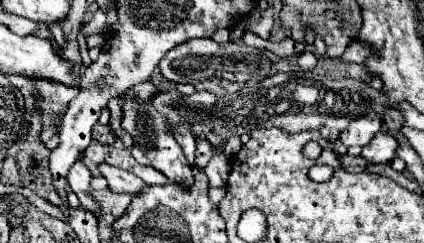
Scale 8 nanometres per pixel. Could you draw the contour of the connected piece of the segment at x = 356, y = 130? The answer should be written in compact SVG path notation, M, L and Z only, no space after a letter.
M357 117L339 135L339 139L345 147L365 147L375 137L375 133L381 131L381 125L383 121L379 121L379 117Z

